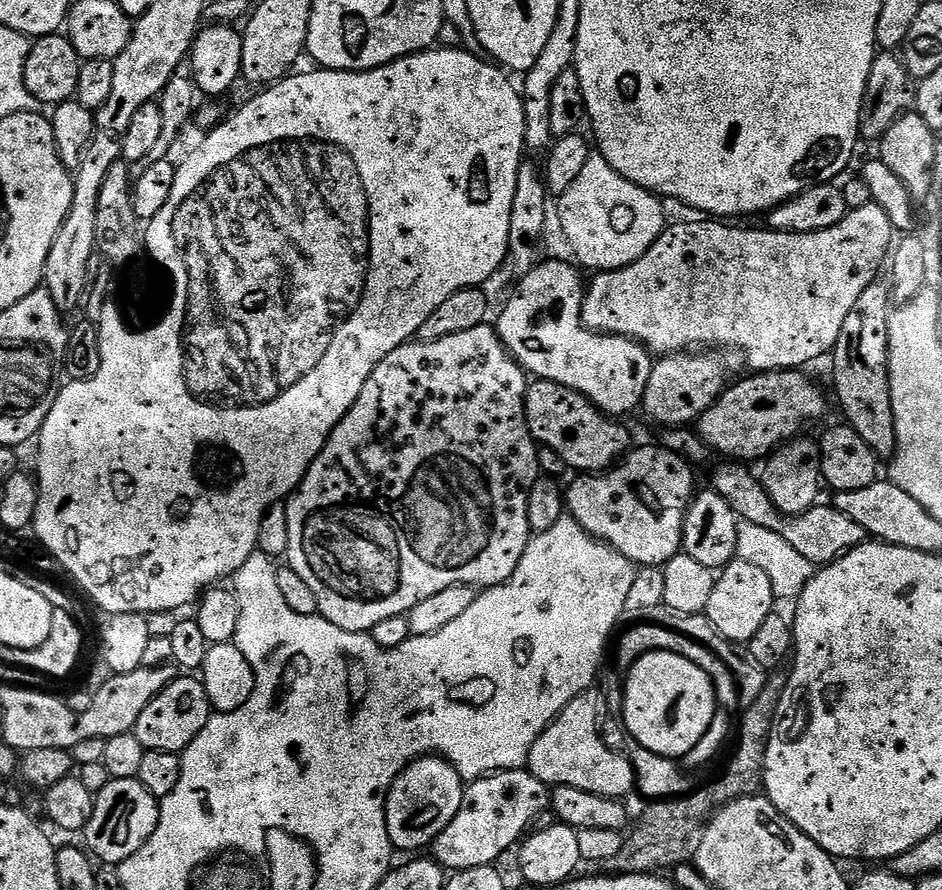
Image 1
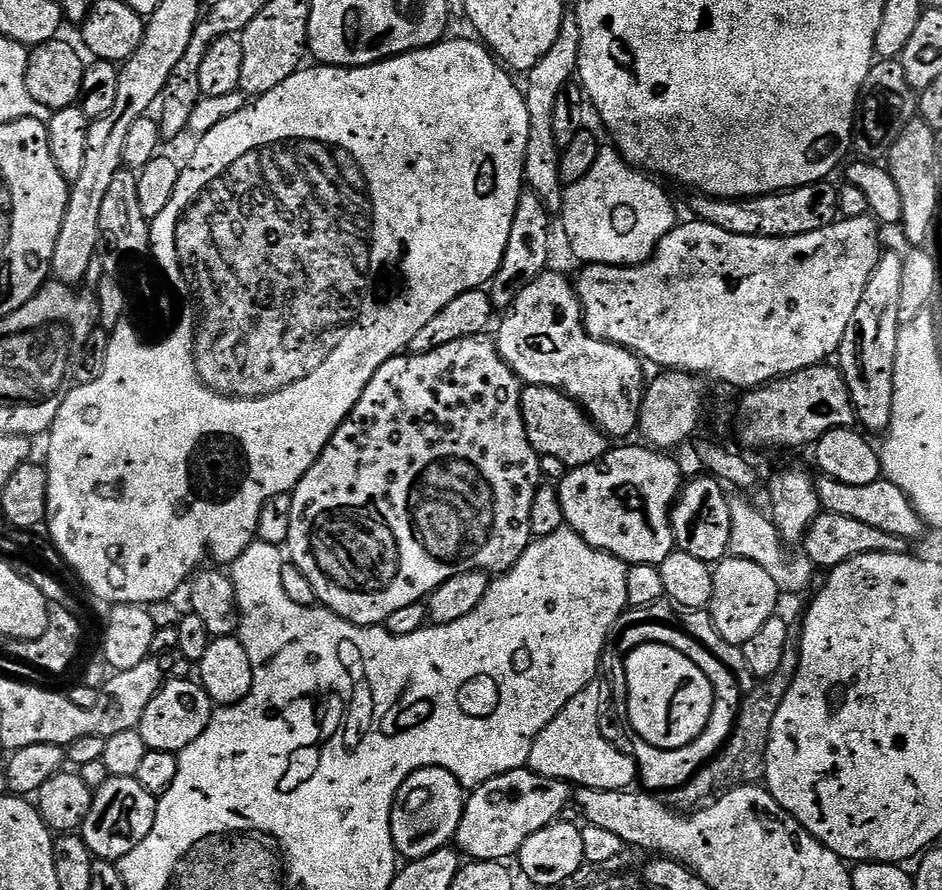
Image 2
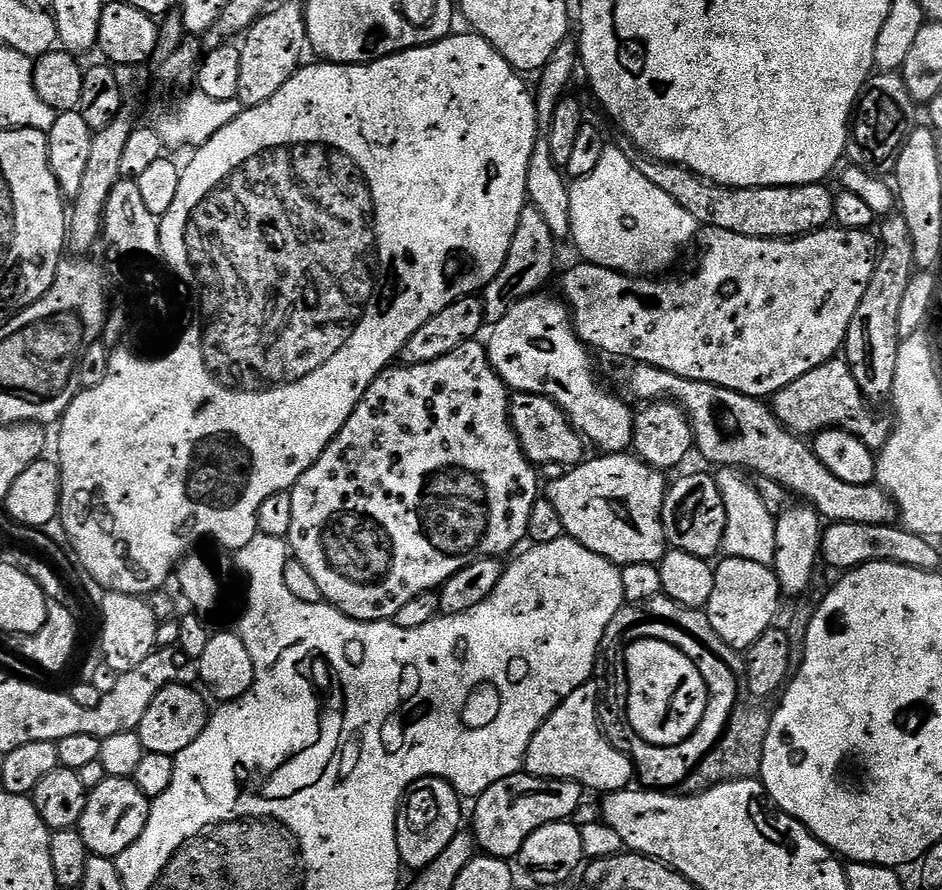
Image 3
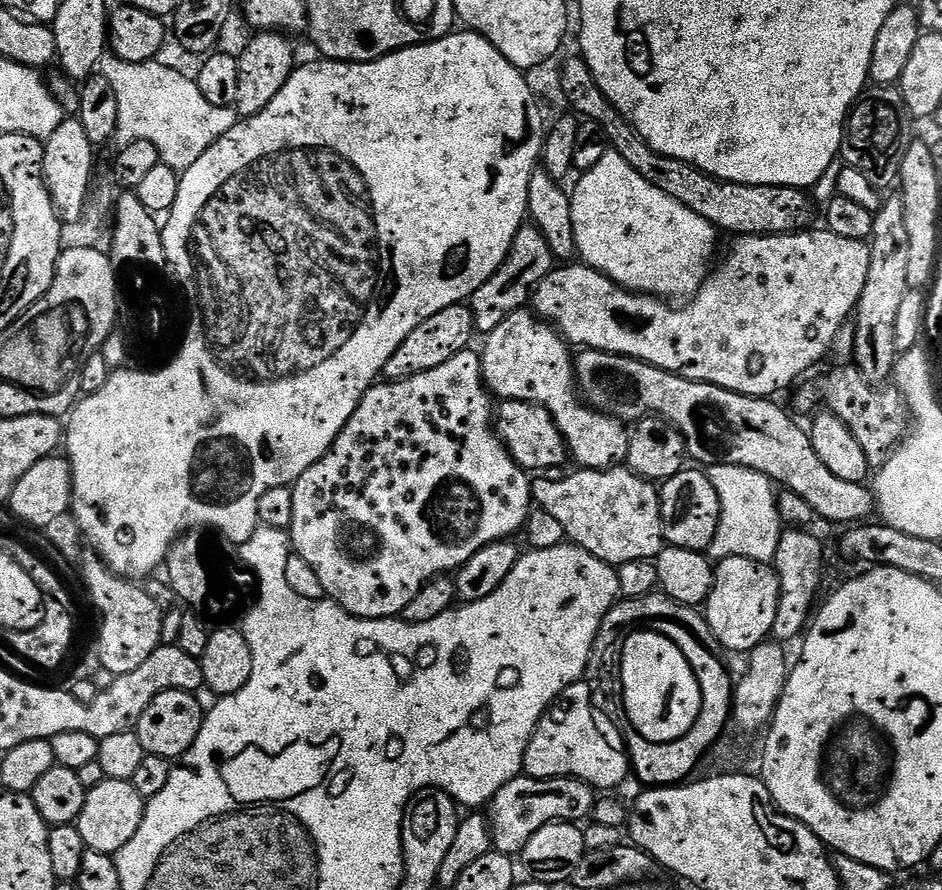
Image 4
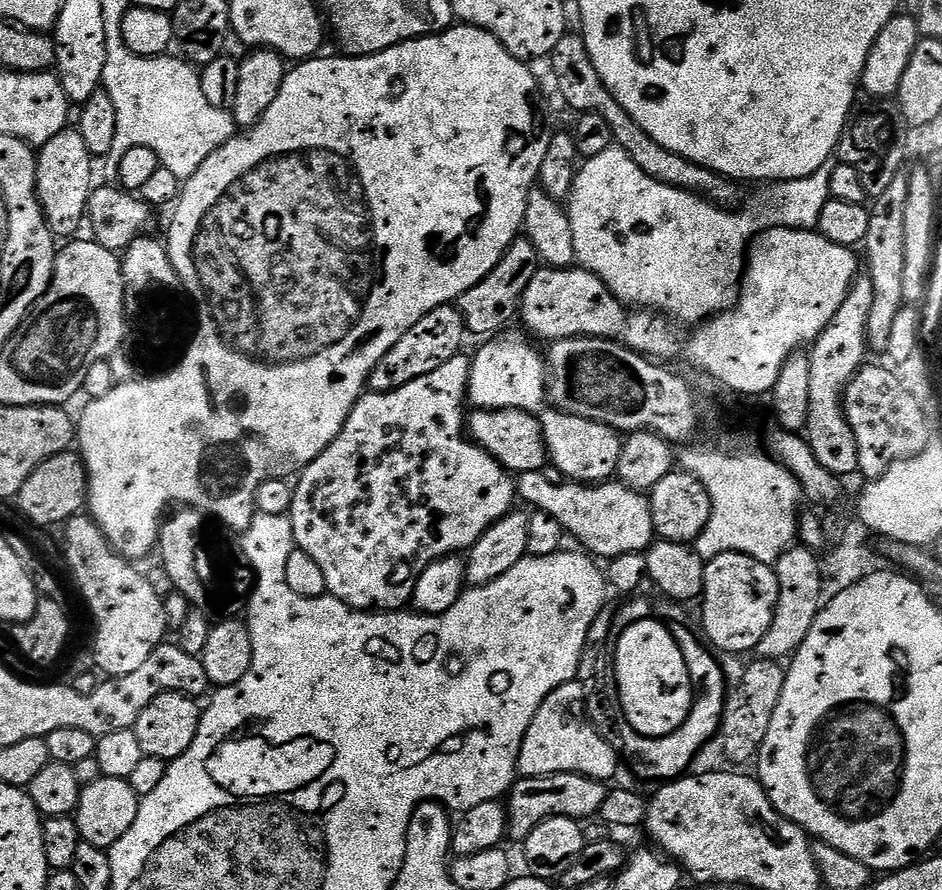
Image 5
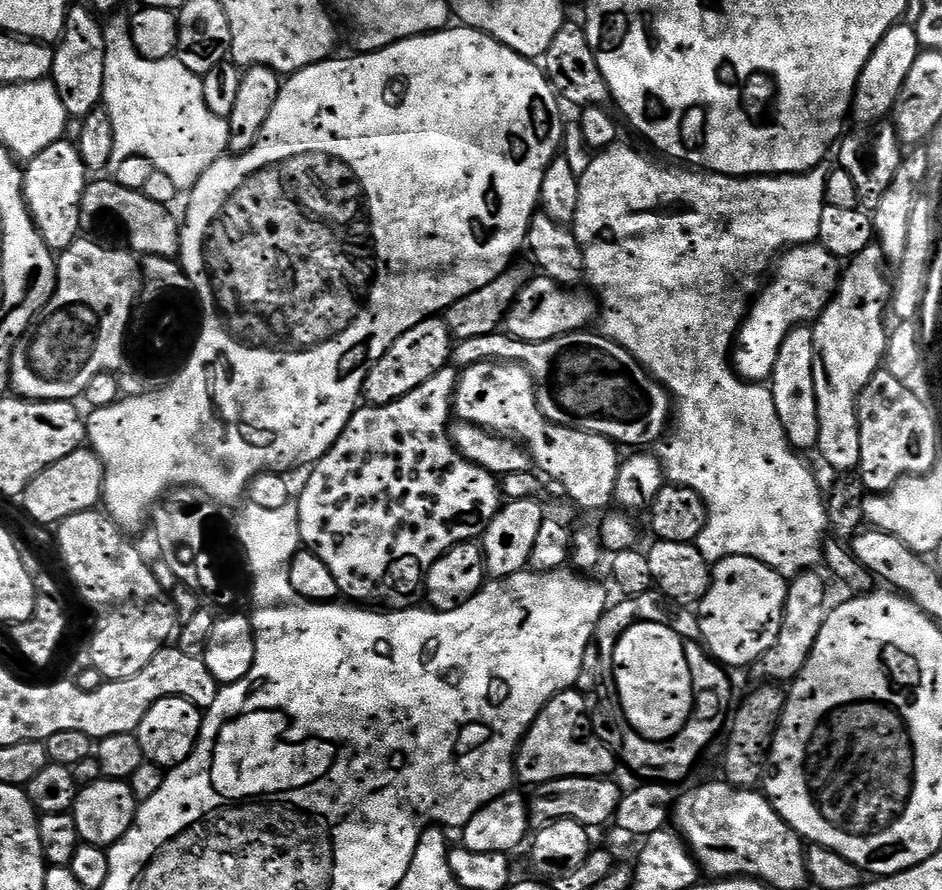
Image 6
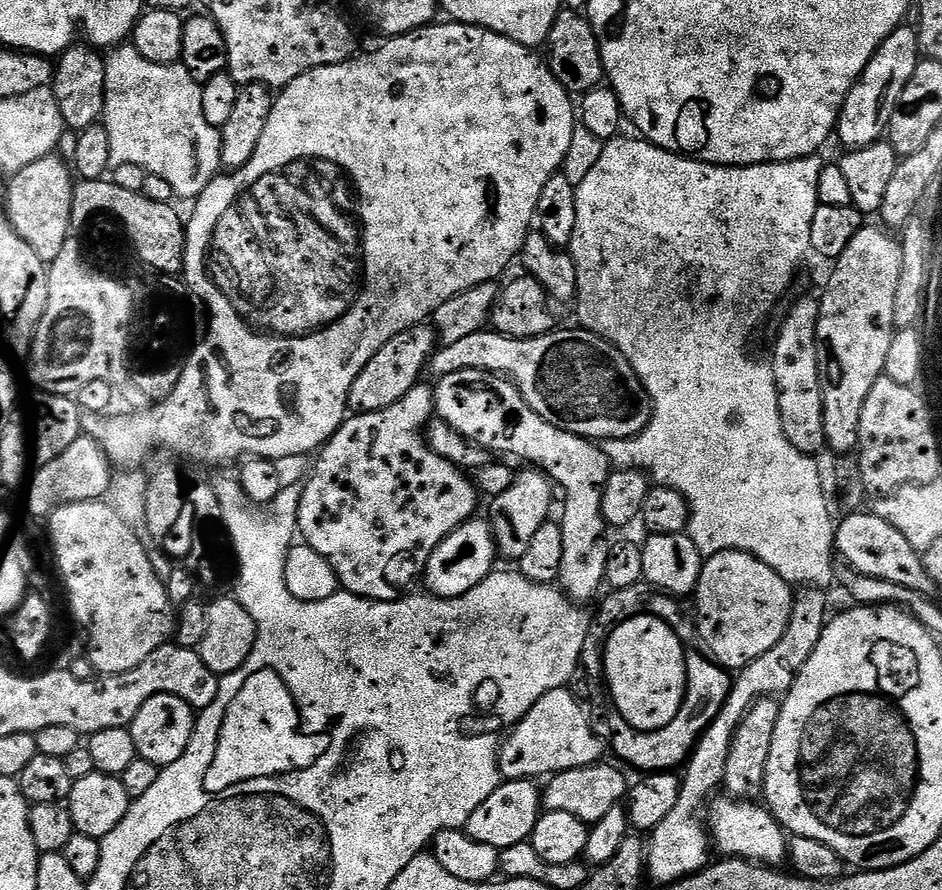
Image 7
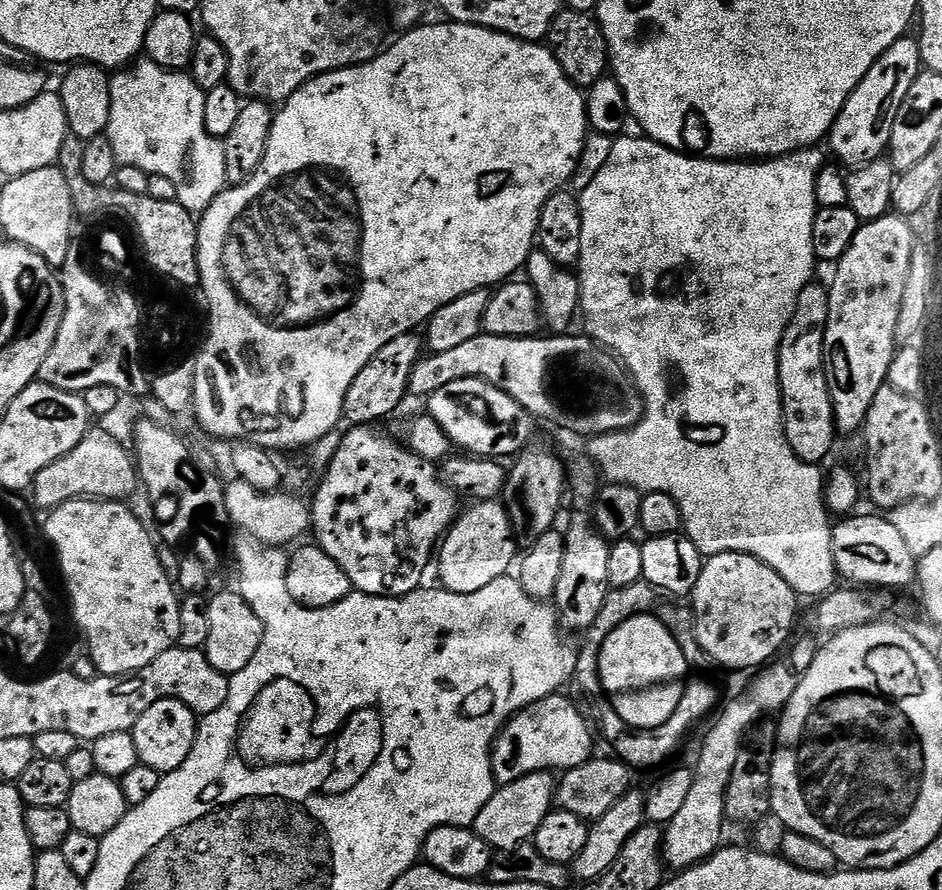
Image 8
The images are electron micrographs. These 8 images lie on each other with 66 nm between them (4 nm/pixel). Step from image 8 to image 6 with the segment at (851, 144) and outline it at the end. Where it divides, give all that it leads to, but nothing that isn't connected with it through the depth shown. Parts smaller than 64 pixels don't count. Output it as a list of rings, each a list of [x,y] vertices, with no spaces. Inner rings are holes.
[[[901,22],[884,35],[882,42],[878,42],[878,46],[870,54],[870,62],[866,62],[858,78],[850,113],[853,121],[856,119],[860,124],[875,126],[893,115],[898,98],[902,94],[902,86],[906,82],[906,74],[910,74],[910,66],[914,66],[914,58],[918,58],[920,51],[922,49],[918,34],[913,25]]]

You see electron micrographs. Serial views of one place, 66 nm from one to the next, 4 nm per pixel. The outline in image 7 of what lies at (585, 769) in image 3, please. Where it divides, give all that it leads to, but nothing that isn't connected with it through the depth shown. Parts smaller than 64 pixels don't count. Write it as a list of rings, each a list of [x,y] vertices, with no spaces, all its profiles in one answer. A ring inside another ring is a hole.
[[[567,687],[559,688],[547,694],[530,709],[527,714],[507,733],[500,749],[500,774],[504,780],[532,780],[536,776],[551,778],[558,772],[574,770],[582,766],[601,763],[600,756],[606,748],[605,741],[596,735],[593,721],[584,713],[585,706],[572,695]]]

